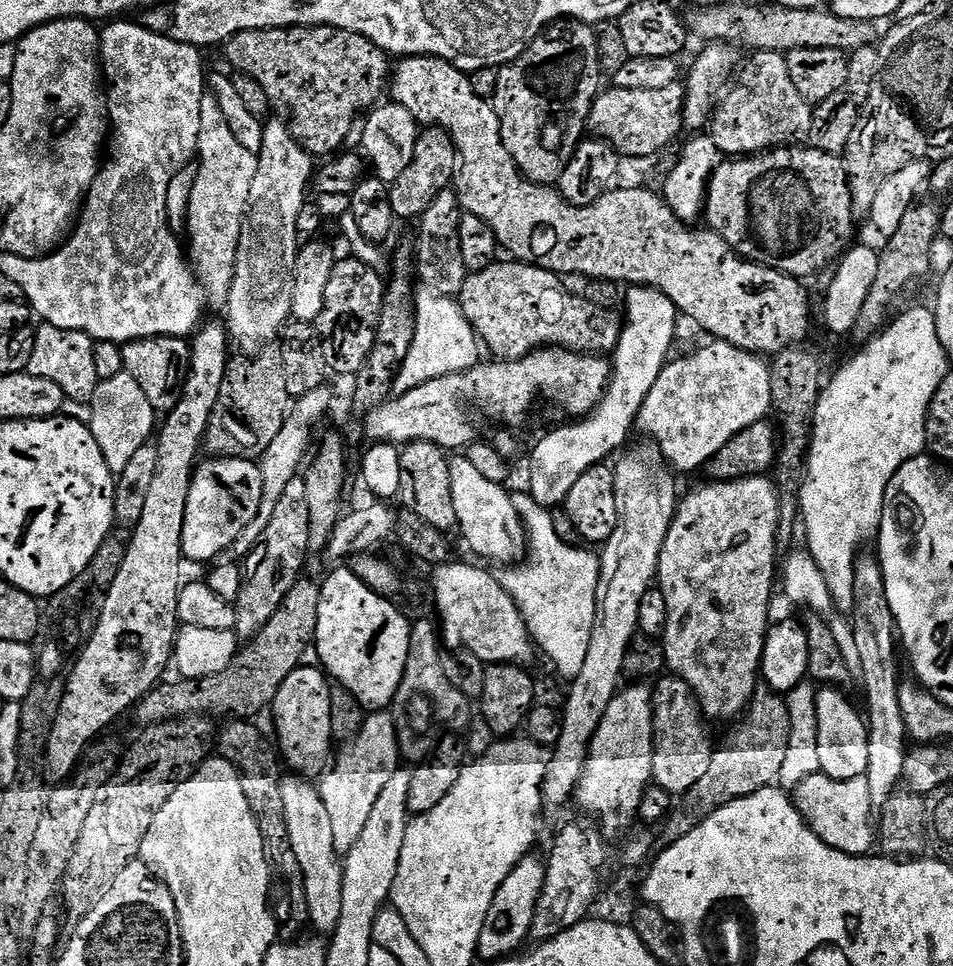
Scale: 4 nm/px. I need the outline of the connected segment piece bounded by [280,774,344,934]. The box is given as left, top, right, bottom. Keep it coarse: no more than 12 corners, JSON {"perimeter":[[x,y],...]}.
{"perimeter":[[281,779],[311,927],[335,932],[344,865],[311,779]]}

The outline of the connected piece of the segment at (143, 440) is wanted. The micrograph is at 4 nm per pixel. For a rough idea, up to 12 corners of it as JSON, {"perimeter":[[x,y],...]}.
{"perimeter":[[125,371],[99,381],[86,423],[112,473],[153,439],[157,409]]}

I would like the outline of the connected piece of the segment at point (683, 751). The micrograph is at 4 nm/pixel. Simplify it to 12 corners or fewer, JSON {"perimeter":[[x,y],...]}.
{"perimeter":[[664,674],[652,694],[652,779],[689,792],[714,745],[689,684]]}

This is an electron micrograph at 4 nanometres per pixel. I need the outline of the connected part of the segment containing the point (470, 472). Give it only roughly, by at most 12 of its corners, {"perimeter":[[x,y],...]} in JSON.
{"perimeter":[[466,458],[449,466],[458,532],[480,556],[526,556],[513,493]]}

